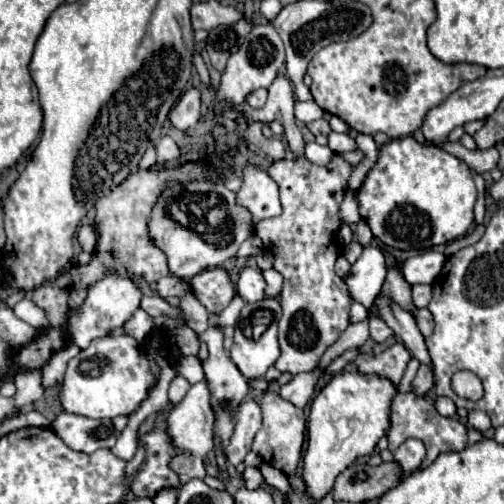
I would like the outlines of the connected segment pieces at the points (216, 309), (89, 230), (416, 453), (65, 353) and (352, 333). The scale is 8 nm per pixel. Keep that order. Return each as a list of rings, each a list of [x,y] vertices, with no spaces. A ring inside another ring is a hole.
[[[206,267],[190,279],[190,289],[196,299],[208,309],[208,313],[218,315],[234,299],[236,289],[230,273],[224,267]]]
[[[82,225],[80,231],[78,231],[78,241],[80,241],[80,247],[82,251],[86,253],[92,253],[96,249],[96,241],[98,241],[98,235],[96,235],[96,229],[94,225]]]
[[[416,439],[406,441],[394,453],[394,461],[400,465],[400,469],[402,469],[404,475],[414,473],[420,467],[422,459],[424,459],[424,445],[420,445],[420,441],[416,441]]]
[[[66,345],[62,351],[56,351],[44,365],[44,387],[52,387],[58,381],[62,381],[66,363],[78,353],[80,349],[76,349],[76,345]]]
[[[368,319],[362,321],[362,323],[350,325],[350,327],[340,335],[340,339],[338,339],[332,347],[328,347],[328,351],[326,351],[324,357],[320,359],[318,367],[330,365],[332,359],[336,359],[338,355],[342,355],[342,353],[344,353],[346,349],[350,349],[350,347],[362,347],[366,339],[368,339]]]

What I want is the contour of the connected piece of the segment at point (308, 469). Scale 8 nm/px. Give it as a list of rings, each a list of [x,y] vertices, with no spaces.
[[[340,371],[334,373],[332,379],[322,387],[322,391],[316,395],[316,399],[310,405],[310,417],[308,417],[308,449],[304,453],[304,481],[308,487],[308,495],[322,499],[328,491],[332,491],[336,477],[358,457],[372,455],[376,449],[376,443],[388,433],[390,429],[390,403],[396,395],[396,385],[388,377],[372,375],[366,377],[362,373],[352,371]]]

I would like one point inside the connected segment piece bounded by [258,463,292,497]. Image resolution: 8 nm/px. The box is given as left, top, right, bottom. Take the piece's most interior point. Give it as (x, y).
(273, 477)

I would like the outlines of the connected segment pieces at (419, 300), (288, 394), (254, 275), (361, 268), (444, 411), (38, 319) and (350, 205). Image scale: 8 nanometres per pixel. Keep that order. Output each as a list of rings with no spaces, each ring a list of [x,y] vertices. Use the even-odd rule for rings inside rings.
[[[414,285],[412,287],[412,301],[416,309],[424,309],[432,299],[432,287],[430,285]]]
[[[318,369],[294,375],[284,387],[280,387],[280,397],[302,409],[312,397],[316,381],[318,381]]]
[[[242,269],[240,273],[240,279],[236,283],[236,289],[238,289],[238,295],[244,299],[244,301],[260,301],[264,299],[264,289],[266,289],[266,281],[262,277],[262,271],[258,269]]]
[[[366,247],[360,259],[350,267],[348,275],[344,277],[344,283],[348,287],[350,297],[370,311],[376,295],[382,291],[384,279],[386,261],[382,251],[378,247]]]
[[[438,397],[438,399],[436,399],[436,409],[438,409],[438,413],[444,415],[444,417],[456,417],[456,405],[454,405],[454,401],[448,399],[448,397]]]
[[[24,297],[22,301],[18,301],[18,303],[14,305],[14,313],[16,313],[22,321],[30,323],[32,327],[36,327],[38,331],[48,325],[48,317],[46,317],[44,309],[40,309],[40,307],[38,307],[32,299],[28,299],[28,297]]]
[[[348,191],[344,195],[344,201],[340,205],[340,223],[342,225],[354,225],[360,221],[360,215],[358,215],[358,203],[356,203],[356,193],[354,191]]]

